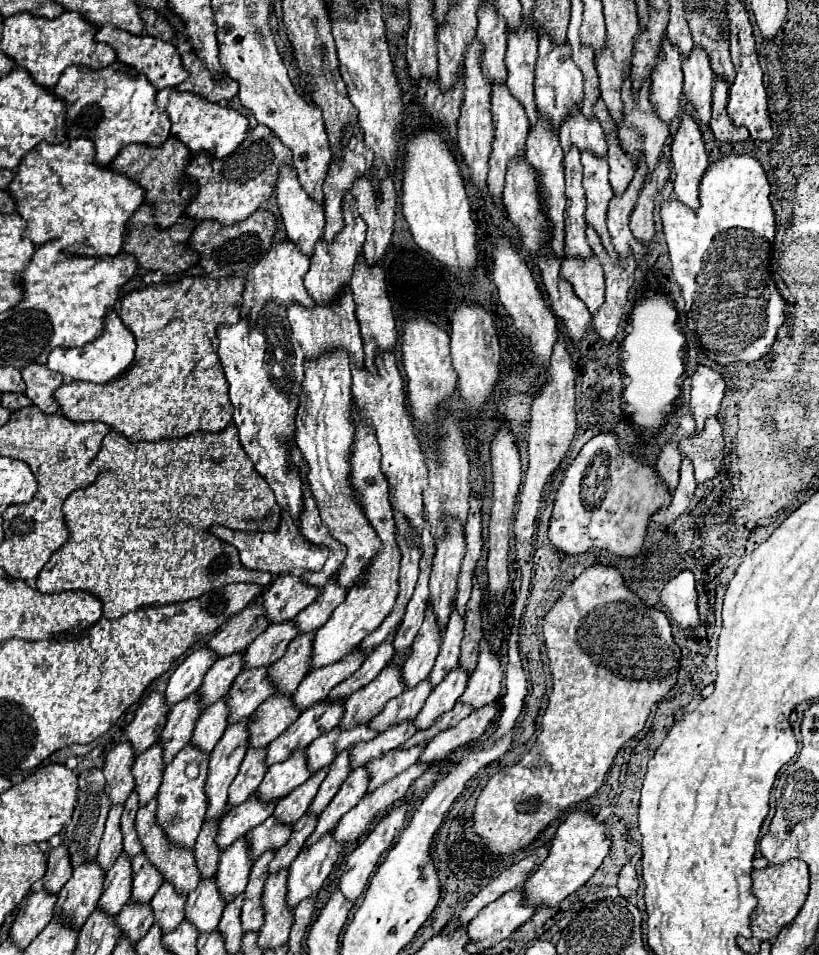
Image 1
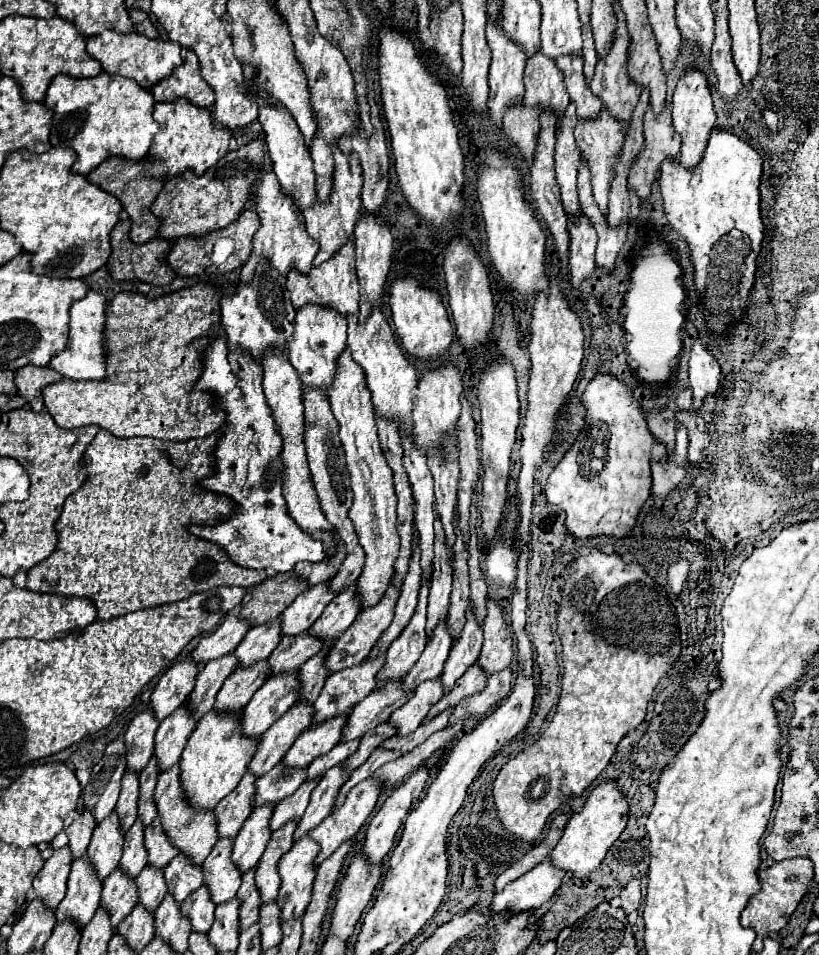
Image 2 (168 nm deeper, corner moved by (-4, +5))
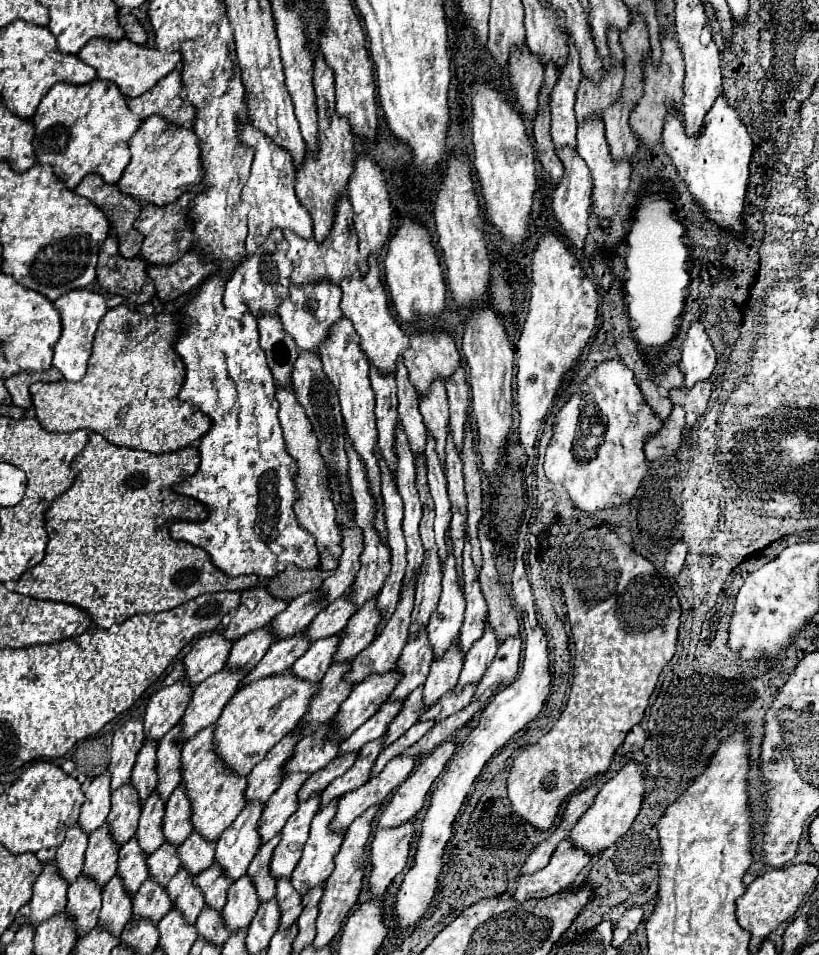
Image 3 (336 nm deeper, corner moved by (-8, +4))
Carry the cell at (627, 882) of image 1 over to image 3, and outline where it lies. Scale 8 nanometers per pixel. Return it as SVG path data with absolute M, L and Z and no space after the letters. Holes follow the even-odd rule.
M633 906L631 910L627 910L627 912L619 918L617 926L619 926L619 928L627 928L629 932L635 932L635 928L637 928L639 922L641 922L641 918L643 918L643 908L641 908L641 906Z

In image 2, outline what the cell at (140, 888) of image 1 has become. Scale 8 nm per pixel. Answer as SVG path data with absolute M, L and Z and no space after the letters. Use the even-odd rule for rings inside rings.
M155 817L151 825L145 827L145 847L149 851L149 865L157 869L167 867L167 863L175 855L179 855L179 849L175 849L175 845L171 845L171 841L167 839L167 835L163 835L159 817Z

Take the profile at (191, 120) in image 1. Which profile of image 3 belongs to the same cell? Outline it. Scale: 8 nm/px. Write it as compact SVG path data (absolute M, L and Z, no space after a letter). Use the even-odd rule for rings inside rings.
M153 114L143 122L143 128L131 138L131 162L125 168L117 186L121 192L139 198L145 204L163 206L173 202L183 192L193 190L203 180L203 156L193 126L179 126Z

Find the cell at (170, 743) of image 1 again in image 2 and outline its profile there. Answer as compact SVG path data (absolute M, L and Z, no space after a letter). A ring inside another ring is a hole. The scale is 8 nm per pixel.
M233 653L205 663L205 667L197 675L197 685L189 695L189 705L195 707L193 709L195 719L201 719L207 711L213 709L215 695L219 693L223 681L237 669L237 665L239 661Z

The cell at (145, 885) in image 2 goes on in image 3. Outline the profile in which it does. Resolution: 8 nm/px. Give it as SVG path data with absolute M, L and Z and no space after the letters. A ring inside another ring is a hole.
M163 844L159 850L155 850L147 858L149 876L161 888L165 888L169 884L169 880L179 872L179 858L175 856L175 852L177 852L177 848L167 848L167 844Z

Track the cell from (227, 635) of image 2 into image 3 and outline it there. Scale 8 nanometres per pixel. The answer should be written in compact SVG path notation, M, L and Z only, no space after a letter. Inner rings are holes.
M263 586L245 590L241 596L241 606L231 612L231 624L223 628L225 640L235 642L245 634L263 628L279 612L283 612L283 608L287 608L287 602L273 598Z

